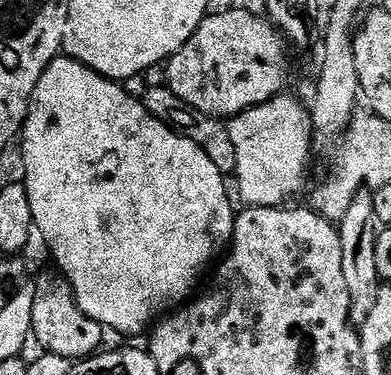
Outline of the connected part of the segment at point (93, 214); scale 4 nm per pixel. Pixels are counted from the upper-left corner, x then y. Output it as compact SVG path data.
M58 57L51 60L43 77L39 77L38 84L35 85L33 97L29 102L29 111L21 128L19 145L21 143L21 163L25 166L23 184L27 201L30 202L32 226L40 238L41 235L45 238L45 243L49 246L54 261L57 262L56 270L68 281L69 288L77 298L79 309L83 309L87 317L91 317L110 332L144 336L154 321L160 320L166 313L174 310L173 300L181 298L184 300L189 297L187 296L189 290L197 283L197 274L209 262L210 264L214 262L213 254L216 253L217 246L224 239L225 242L232 240L235 207L229 204L229 199L225 196L226 176L221 175L207 153L180 130L152 116L137 95L128 95L121 87L124 86L120 82L105 79L74 59Z

